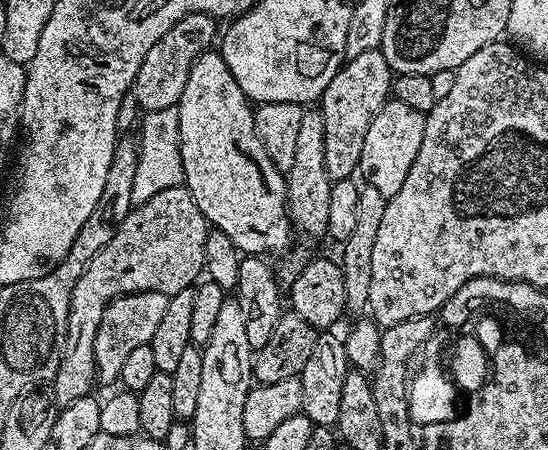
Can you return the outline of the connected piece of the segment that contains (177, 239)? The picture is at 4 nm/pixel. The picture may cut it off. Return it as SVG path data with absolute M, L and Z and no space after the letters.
M183 184L164 189L145 202L137 204L128 212L126 219L122 219L114 239L110 239L110 243L106 243L106 247L102 247L102 251L98 251L94 259L90 259L82 279L74 283L68 311L68 339L64 343L64 354L60 357L56 380L50 385L57 406L69 405L74 403L74 399L82 399L93 392L92 384L97 384L98 381L94 349L96 332L102 323L102 315L116 297L122 297L126 293L140 293L140 287L154 287L154 293L165 292L171 295L184 289L192 289L201 280L206 269L204 248L209 234L207 229L208 225L200 214L200 208Z

